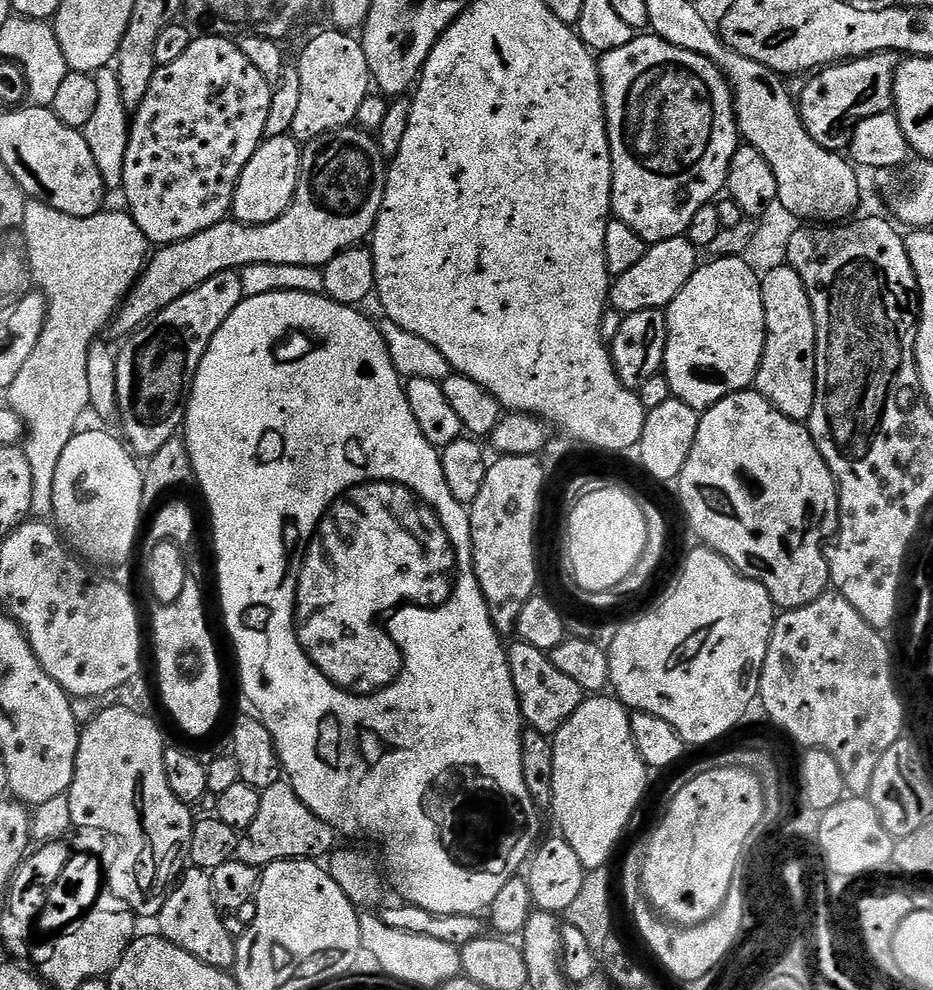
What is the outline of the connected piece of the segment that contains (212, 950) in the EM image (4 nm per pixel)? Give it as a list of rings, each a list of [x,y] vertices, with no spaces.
[[[189,867],[177,879],[159,905],[159,920],[158,935],[178,946],[178,950],[186,950],[186,954],[194,954],[198,962],[206,962],[206,966],[214,966],[223,972],[231,973],[235,969],[237,937],[234,932],[232,936],[231,930],[224,925],[225,917],[214,902],[211,875],[205,869]]]

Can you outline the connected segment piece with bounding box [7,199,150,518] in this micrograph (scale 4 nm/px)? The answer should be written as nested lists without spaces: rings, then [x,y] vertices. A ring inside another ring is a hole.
[[[29,199],[28,205],[26,206],[26,218],[24,219],[22,229],[22,243],[28,258],[31,283],[39,291],[43,292],[44,297],[48,300],[48,313],[46,314],[46,322],[42,330],[42,338],[38,338],[38,346],[34,346],[34,354],[30,354],[30,358],[26,358],[26,363],[22,365],[22,371],[19,372],[18,378],[14,378],[14,382],[8,387],[7,392],[8,407],[12,411],[17,412],[24,420],[26,435],[22,441],[22,447],[26,454],[26,462],[30,462],[30,478],[34,478],[34,491],[30,493],[30,506],[32,507],[31,515],[36,518],[48,518],[54,513],[54,473],[58,470],[58,462],[62,458],[62,450],[66,450],[70,438],[76,435],[78,429],[81,427],[80,419],[83,418],[84,412],[87,413],[89,411],[90,378],[86,375],[86,358],[90,354],[90,346],[103,333],[100,331],[103,328],[107,329],[112,321],[115,320],[116,313],[120,310],[120,305],[128,297],[128,293],[136,285],[136,281],[140,279],[141,274],[144,272],[144,265],[150,259],[149,242],[142,234],[142,230],[138,230],[134,218],[124,210],[120,210],[120,212],[108,211],[101,210],[98,214],[87,216],[86,218],[74,218],[62,210],[54,210],[54,206],[44,203],[43,200]]]

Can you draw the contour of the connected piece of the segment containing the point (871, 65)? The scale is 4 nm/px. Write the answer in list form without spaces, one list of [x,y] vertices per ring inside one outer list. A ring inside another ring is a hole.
[[[879,52],[819,69],[811,77],[813,80],[798,94],[798,105],[801,120],[818,146],[830,152],[843,153],[851,145],[852,133],[858,122],[874,118],[874,114],[882,114],[893,107],[897,63],[897,53]]]

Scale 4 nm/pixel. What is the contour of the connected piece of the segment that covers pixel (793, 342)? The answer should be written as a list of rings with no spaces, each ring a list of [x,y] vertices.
[[[783,266],[764,274],[760,289],[766,310],[766,342],[755,391],[782,410],[786,418],[807,422],[816,397],[816,327],[806,286],[793,268]]]

